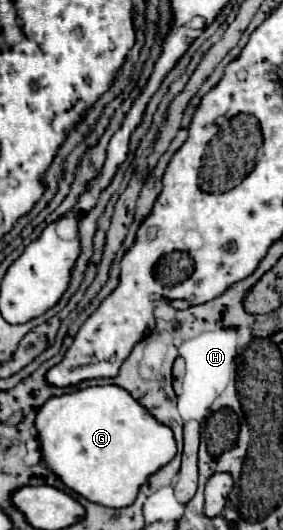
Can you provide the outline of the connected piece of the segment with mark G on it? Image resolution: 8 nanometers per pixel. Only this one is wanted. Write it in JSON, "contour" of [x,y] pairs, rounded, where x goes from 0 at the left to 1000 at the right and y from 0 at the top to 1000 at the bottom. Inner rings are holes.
{"contour":[[[417,726],[304,730],[212,749],[177,749],[127,783],[127,809],[155,874],[276,934],[403,960],[466,953],[523,900],[551,892],[551,885],[594,877],[629,851],[608,809],[551,794],[551,787],[537,787],[445,734],[424,734]]]}

